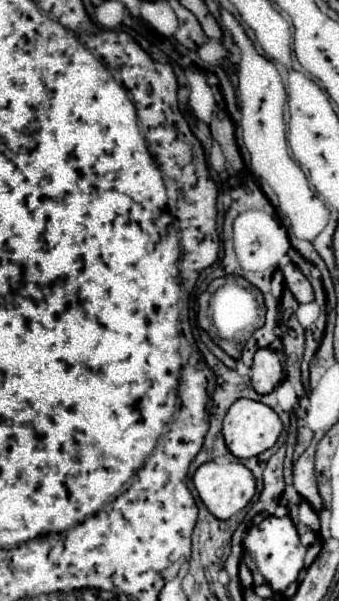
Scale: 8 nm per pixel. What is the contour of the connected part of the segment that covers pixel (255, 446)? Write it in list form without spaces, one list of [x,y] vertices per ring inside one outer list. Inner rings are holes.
[[[248,398],[236,400],[228,408],[226,418],[224,418],[224,430],[222,430],[222,434],[226,438],[226,446],[230,448],[230,452],[236,458],[252,458],[252,456],[262,454],[264,450],[268,450],[276,444],[280,432],[282,432],[282,422],[280,422],[278,414],[270,406],[256,402],[256,400],[248,400]]]

